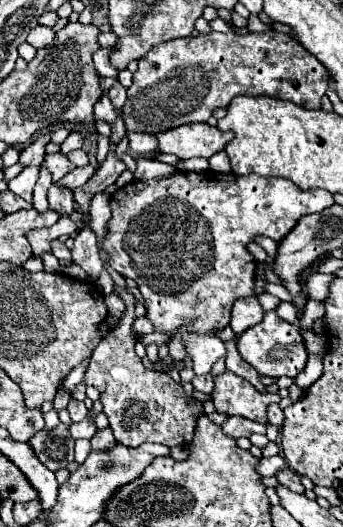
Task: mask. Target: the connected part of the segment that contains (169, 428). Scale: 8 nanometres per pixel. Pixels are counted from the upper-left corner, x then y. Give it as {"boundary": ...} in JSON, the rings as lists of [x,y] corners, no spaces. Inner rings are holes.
{"boundary":[[[115,288],[115,294],[125,302],[125,312],[121,314],[117,328],[113,328],[93,350],[83,382],[101,392],[99,400],[103,404],[103,412],[107,414],[109,426],[119,444],[133,448],[145,442],[157,442],[169,448],[189,444],[201,406],[187,404],[181,384],[177,384],[171,376],[157,374],[143,366],[141,358],[135,354],[135,338],[131,330],[135,320],[135,296],[121,288]]]}

